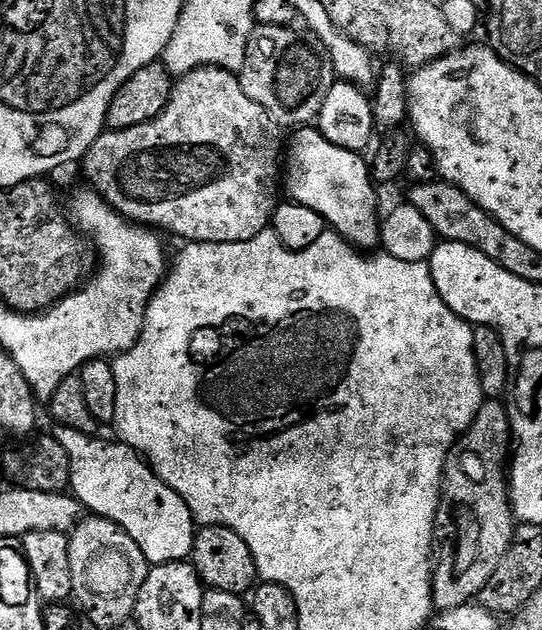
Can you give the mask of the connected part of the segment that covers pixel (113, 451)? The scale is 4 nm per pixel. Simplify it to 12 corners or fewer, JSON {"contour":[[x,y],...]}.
{"contour":[[62,427],[71,495],[149,565],[191,557],[198,525],[144,457]]}

